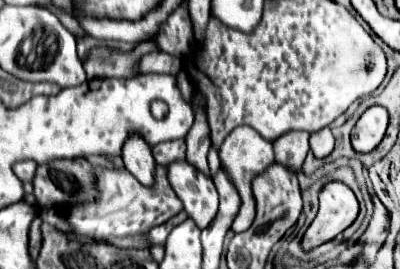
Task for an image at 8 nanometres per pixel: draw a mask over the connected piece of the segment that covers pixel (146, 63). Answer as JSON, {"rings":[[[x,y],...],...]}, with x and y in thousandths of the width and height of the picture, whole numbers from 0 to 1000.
{"rings":[[[405,190],[365,204],[350,234],[355,271],[425,271],[425,279],[440,279],[450,257],[455,257],[455,227],[445,212],[405,197]]]}

